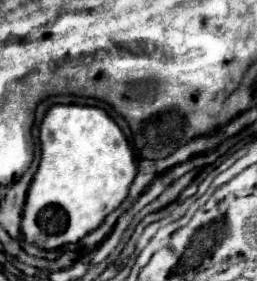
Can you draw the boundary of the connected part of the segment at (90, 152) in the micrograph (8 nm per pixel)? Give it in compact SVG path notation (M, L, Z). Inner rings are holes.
M54 105L40 125L40 147L40 167L22 213L22 235L50 251L80 241L126 199L136 163L122 129L100 107Z

